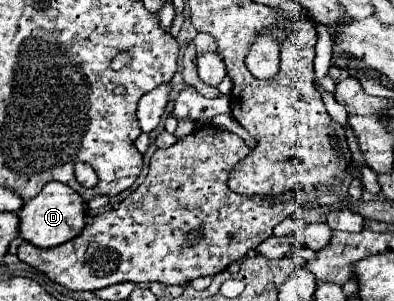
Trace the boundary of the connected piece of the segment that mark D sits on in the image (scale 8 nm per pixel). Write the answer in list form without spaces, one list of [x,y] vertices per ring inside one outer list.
[[[50,181],[46,185],[46,189],[42,189],[40,195],[26,201],[22,211],[18,211],[20,237],[36,247],[42,247],[42,249],[62,245],[70,239],[74,239],[76,235],[80,235],[80,231],[86,227],[84,213],[86,213],[84,199],[74,189],[70,189],[68,185],[64,185],[60,181]]]

